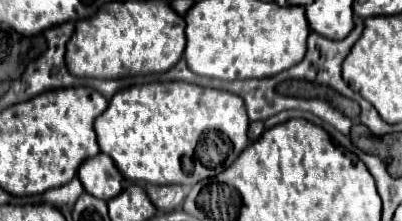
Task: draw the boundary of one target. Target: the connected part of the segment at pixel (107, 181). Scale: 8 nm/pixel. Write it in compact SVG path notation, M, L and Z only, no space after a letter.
M101 153L95 155L93 159L87 159L79 167L77 177L89 195L103 201L109 201L123 191L121 173L117 171L117 167L113 167L111 159Z

